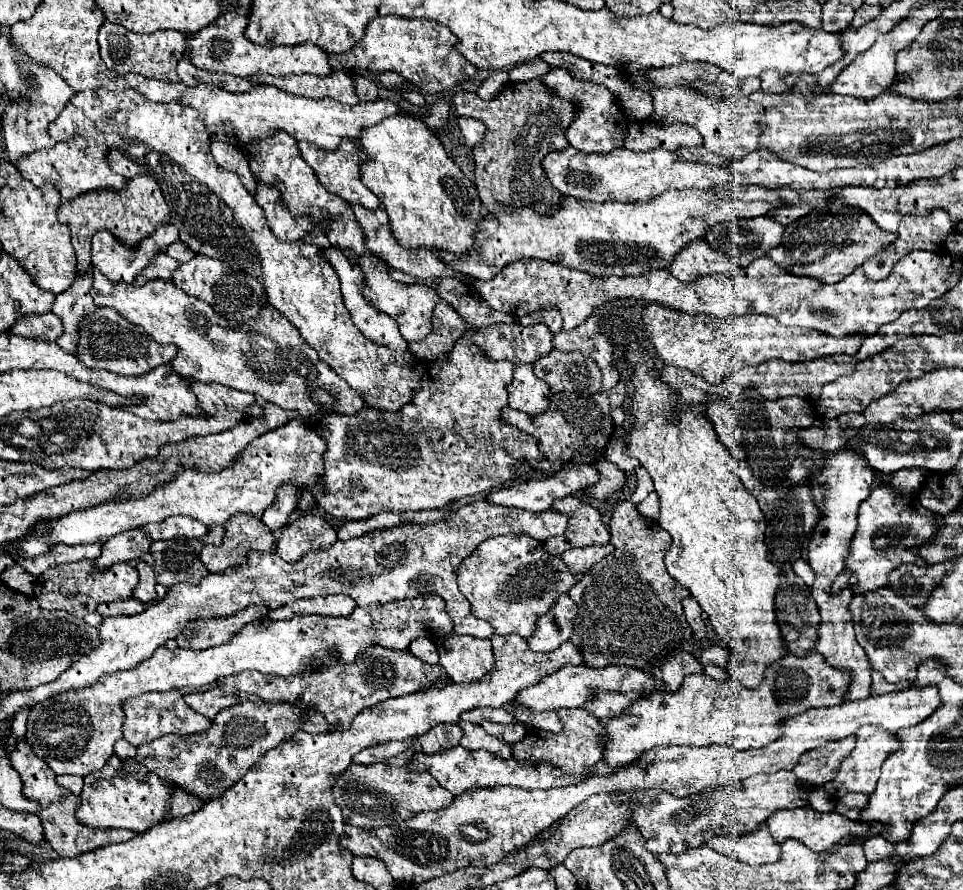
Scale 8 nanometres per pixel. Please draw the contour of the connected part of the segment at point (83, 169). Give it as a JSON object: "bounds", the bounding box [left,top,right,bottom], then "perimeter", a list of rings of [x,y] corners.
{"bounds":[16,140,128,200],"perimeter":[[[70,140],[70,142],[58,142],[50,150],[34,152],[34,156],[26,156],[26,160],[22,160],[22,164],[16,164],[16,168],[34,186],[52,184],[58,188],[62,198],[72,200],[72,198],[86,194],[86,192],[92,192],[92,190],[116,190],[116,192],[120,192],[126,188],[128,180],[124,176],[112,172],[112,168],[106,162],[106,156],[108,156],[106,146],[102,146],[102,148],[84,146],[84,140],[78,144],[72,144],[72,140]]]}

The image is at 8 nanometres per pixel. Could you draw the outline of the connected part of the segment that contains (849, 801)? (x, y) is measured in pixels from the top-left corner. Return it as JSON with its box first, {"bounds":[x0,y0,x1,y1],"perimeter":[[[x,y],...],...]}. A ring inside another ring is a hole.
{"bounds":[836,794,868,820],"perimeter":[[[846,794],[844,798],[838,800],[836,804],[836,812],[850,818],[850,820],[856,820],[860,816],[860,810],[868,804],[868,796],[862,796],[862,794]]]}

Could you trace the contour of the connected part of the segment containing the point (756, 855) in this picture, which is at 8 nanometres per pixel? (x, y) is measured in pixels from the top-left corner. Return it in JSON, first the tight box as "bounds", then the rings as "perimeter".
{"bounds":[744,828,780,866],"perimeter":[[[760,828],[744,838],[744,862],[750,866],[762,866],[762,864],[772,864],[774,860],[780,858],[780,846],[770,840],[770,832],[766,828]]]}

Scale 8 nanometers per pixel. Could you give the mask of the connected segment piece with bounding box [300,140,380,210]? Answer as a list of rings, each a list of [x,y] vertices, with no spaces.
[[[344,140],[342,148],[338,152],[322,150],[322,148],[318,148],[318,146],[310,144],[310,142],[300,142],[300,154],[312,166],[312,170],[316,172],[316,178],[320,180],[320,184],[328,192],[340,196],[346,202],[356,202],[356,204],[360,204],[360,206],[364,206],[368,210],[374,210],[374,208],[380,206],[380,200],[360,182],[360,164],[366,160],[366,156],[352,140]]]

